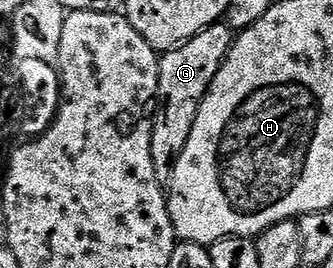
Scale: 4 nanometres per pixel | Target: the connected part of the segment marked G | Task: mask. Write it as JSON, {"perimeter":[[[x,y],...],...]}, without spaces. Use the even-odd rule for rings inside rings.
{"perimeter":[[[217,23],[206,27],[194,39],[177,49],[160,57],[160,98],[152,126],[150,139],[150,155],[154,159],[156,177],[162,183],[172,180],[172,172],[186,151],[186,142],[190,140],[190,131],[194,131],[194,119],[198,115],[198,107],[208,94],[210,83],[214,83],[214,75],[222,67],[224,58],[232,49],[234,31],[227,23]]]}

